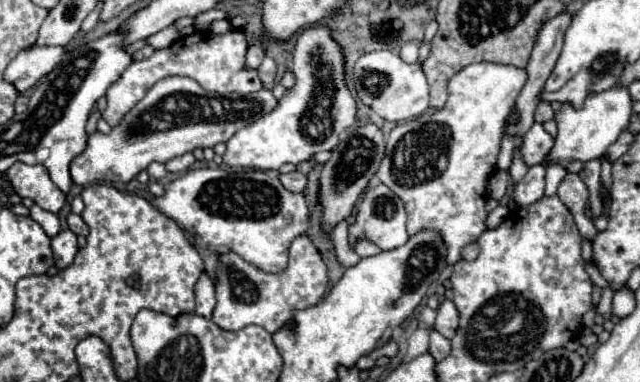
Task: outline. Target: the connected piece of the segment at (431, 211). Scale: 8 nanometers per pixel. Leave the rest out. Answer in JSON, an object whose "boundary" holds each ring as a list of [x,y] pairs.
{"boundary":[[[494,62],[470,64],[448,82],[448,102],[444,108],[404,122],[388,136],[386,156],[376,172],[376,178],[404,200],[408,212],[408,234],[416,234],[426,228],[434,228],[442,234],[448,248],[448,264],[456,264],[460,260],[460,250],[466,244],[476,242],[486,230],[486,182],[496,168],[502,140],[500,126],[504,128],[524,82],[524,68]]]}

